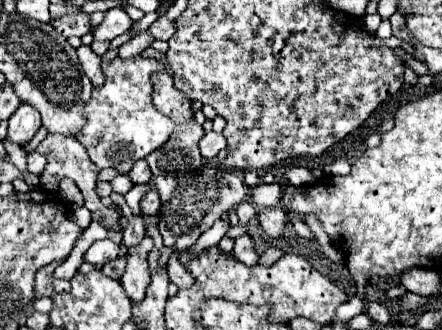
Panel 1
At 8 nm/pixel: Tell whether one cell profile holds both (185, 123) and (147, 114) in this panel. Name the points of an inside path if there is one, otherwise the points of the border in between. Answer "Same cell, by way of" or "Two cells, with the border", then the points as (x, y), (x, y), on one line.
Two cells, with the border (146, 159), (152, 152), (163, 147), (175, 132), (174, 121), (162, 111), (156, 110), (153, 103), (153, 75), (160, 73), (163, 68)

